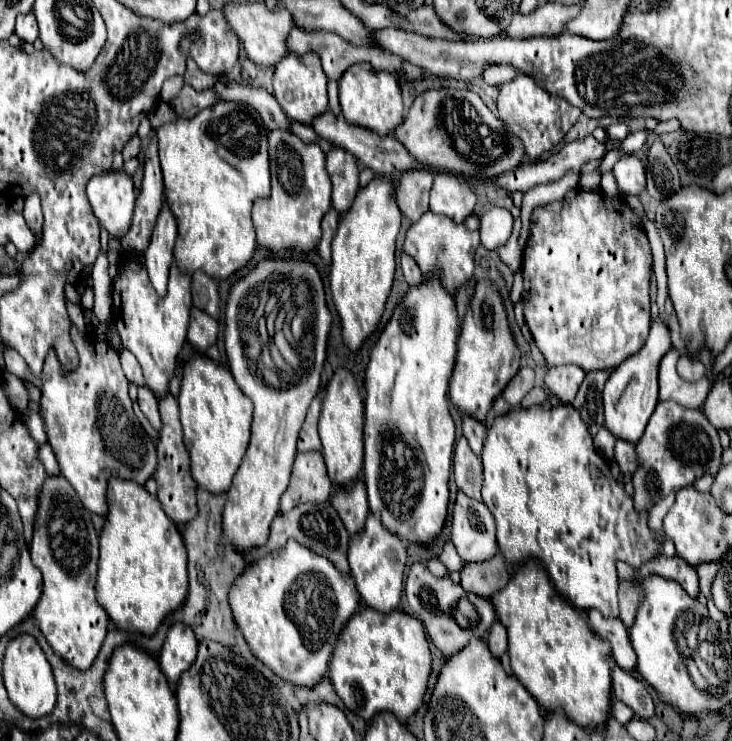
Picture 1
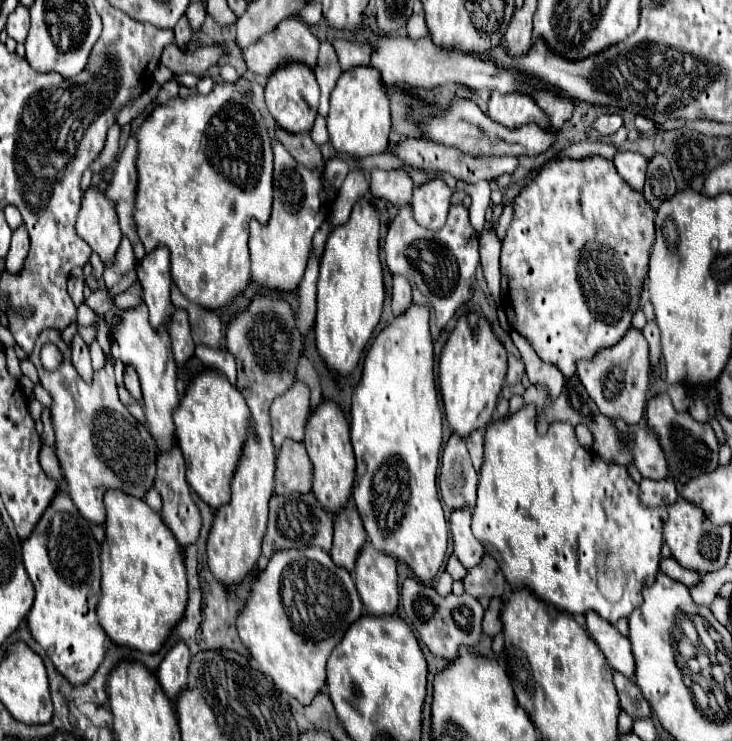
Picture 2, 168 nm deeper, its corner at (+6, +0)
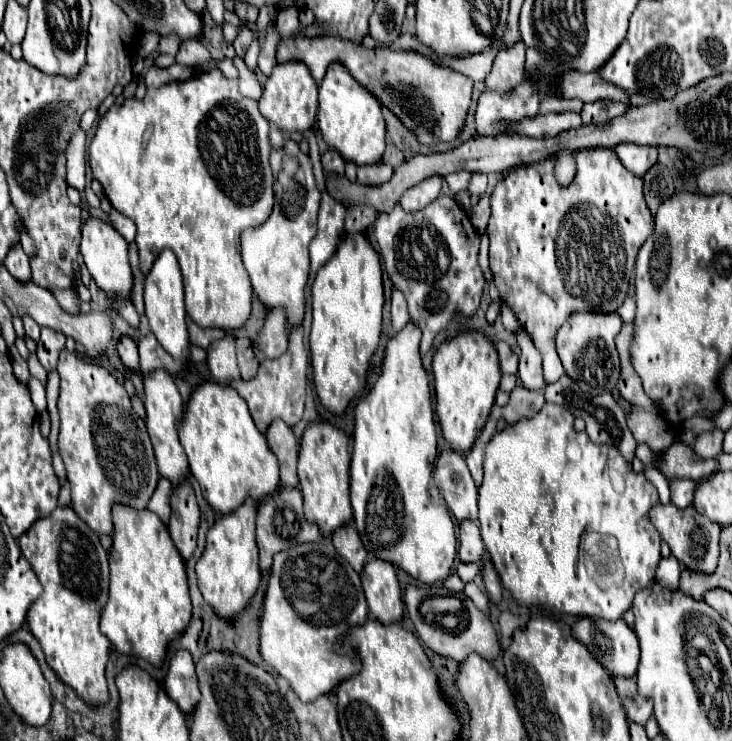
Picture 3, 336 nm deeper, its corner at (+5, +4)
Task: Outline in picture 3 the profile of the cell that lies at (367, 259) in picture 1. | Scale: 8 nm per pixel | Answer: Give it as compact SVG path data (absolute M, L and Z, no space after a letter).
M362 233L340 241L336 255L322 265L312 283L310 365L314 389L330 413L344 413L348 403L366 387L370 357L378 349L382 323L382 267L378 253Z

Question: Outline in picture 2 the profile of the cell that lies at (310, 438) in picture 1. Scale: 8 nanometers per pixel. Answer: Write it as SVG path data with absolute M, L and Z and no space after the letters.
M295 381L291 391L277 397L271 405L271 425L273 425L273 443L279 449L285 439L303 441L305 423L309 417L309 389Z

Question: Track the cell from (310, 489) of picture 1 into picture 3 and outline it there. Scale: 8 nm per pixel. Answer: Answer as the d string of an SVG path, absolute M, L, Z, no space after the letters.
M272 423L266 431L268 445L278 457L280 465L280 483L284 487L298 487L298 475L296 475L296 461L298 461L298 441L292 433L292 429L286 423Z

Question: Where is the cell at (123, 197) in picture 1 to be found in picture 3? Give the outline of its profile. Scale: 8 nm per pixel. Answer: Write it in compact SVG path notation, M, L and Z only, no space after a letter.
M90 217L82 227L82 243L80 253L84 257L84 263L94 279L94 283L108 295L122 301L132 299L132 287L134 287L134 275L128 261L128 243L126 239L106 221Z

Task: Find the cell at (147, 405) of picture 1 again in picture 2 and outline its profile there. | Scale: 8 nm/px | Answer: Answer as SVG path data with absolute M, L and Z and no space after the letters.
M129 365L125 367L125 387L127 387L127 391L129 391L135 399L139 399L139 403L143 403L143 395L141 395L141 387L139 387L137 373L135 373Z

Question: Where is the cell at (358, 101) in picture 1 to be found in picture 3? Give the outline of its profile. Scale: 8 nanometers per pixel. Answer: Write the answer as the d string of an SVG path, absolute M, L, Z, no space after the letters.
M332 63L318 89L318 131L324 143L338 151L344 161L360 165L378 163L386 147L382 105L340 63Z

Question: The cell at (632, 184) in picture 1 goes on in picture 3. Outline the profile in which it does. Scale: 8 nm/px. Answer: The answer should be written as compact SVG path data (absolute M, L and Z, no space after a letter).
M620 143L620 145L616 145L614 151L618 153L622 165L638 177L644 177L644 173L658 161L658 149L656 147Z

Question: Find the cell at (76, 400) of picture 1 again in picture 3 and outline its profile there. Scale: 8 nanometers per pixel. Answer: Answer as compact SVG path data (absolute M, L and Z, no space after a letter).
M64 349L58 359L58 375L60 375L60 397L58 397L58 413L60 413L60 435L58 449L62 461L66 465L68 483L72 491L72 509L92 531L98 535L112 535L112 505L122 503L132 509L146 509L156 483L158 483L158 467L152 451L152 443L146 431L146 423L132 411L128 393L124 385L116 381L116 377L106 369L88 359L78 357Z

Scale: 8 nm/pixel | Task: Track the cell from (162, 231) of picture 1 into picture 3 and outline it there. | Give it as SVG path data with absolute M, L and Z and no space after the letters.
M164 249L152 271L144 279L144 305L146 305L146 317L150 323L152 333L162 343L162 347L180 361L190 359L190 339L188 339L188 327L186 327L186 309L184 309L184 289L182 289L182 275L176 261L176 255L170 249Z

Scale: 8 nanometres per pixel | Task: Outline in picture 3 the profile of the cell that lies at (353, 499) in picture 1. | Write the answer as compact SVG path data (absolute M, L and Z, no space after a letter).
M350 523L350 525L340 527L340 531L334 531L332 543L334 543L336 551L338 551L344 559L348 559L348 563L354 567L354 571L356 571L356 573L362 573L364 563L366 563L366 559L368 559L368 553L366 553L366 549L364 549L364 545L362 545L362 541L360 541L360 537L358 537L354 525Z

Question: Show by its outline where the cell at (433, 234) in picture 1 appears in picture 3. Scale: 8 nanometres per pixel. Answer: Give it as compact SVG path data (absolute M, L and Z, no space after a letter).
M440 195L432 209L424 209L422 219L418 213L406 213L400 205L390 213L380 213L374 223L374 237L380 247L384 269L406 301L410 321L422 331L420 355L426 355L432 347L436 333L446 329L458 315L472 317L482 299L484 277L478 267L476 255L480 247L480 235L470 223L466 211L454 197Z

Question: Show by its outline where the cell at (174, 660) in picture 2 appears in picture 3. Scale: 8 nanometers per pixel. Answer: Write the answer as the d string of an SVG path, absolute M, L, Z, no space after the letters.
M178 651L172 661L166 675L166 693L172 701L178 703L182 713L190 715L192 707L200 701L200 689L196 681L194 661L188 651Z

